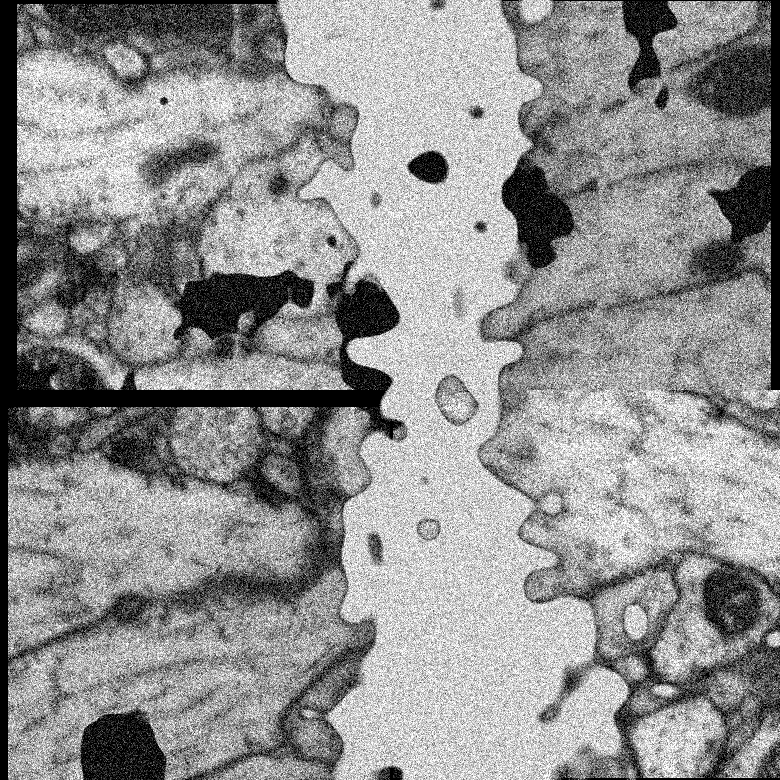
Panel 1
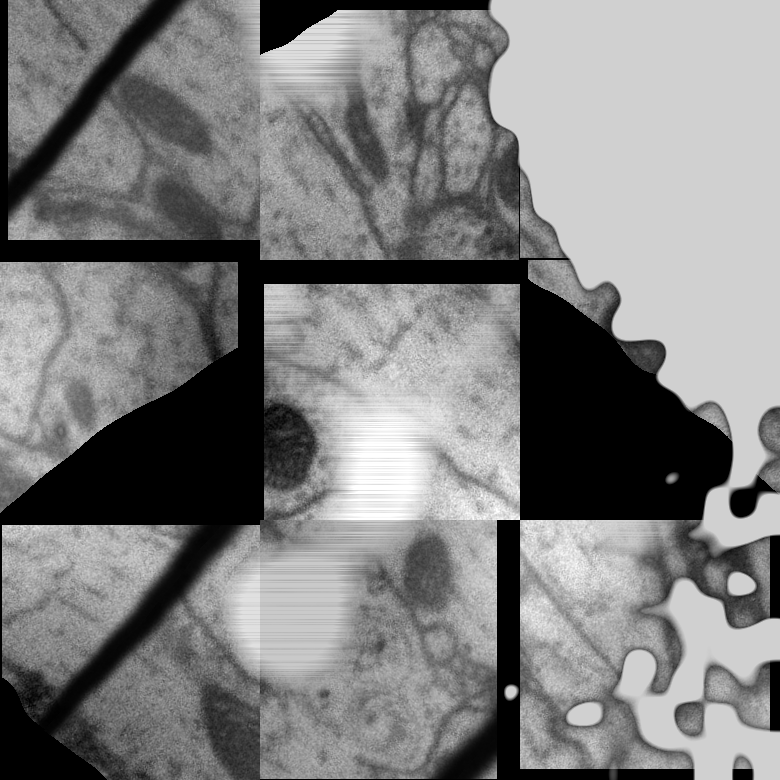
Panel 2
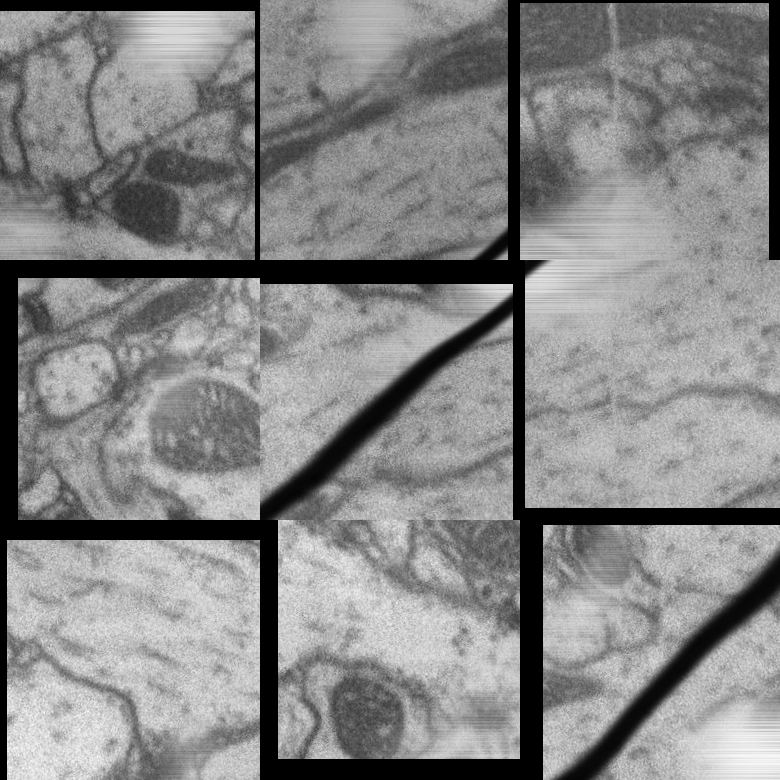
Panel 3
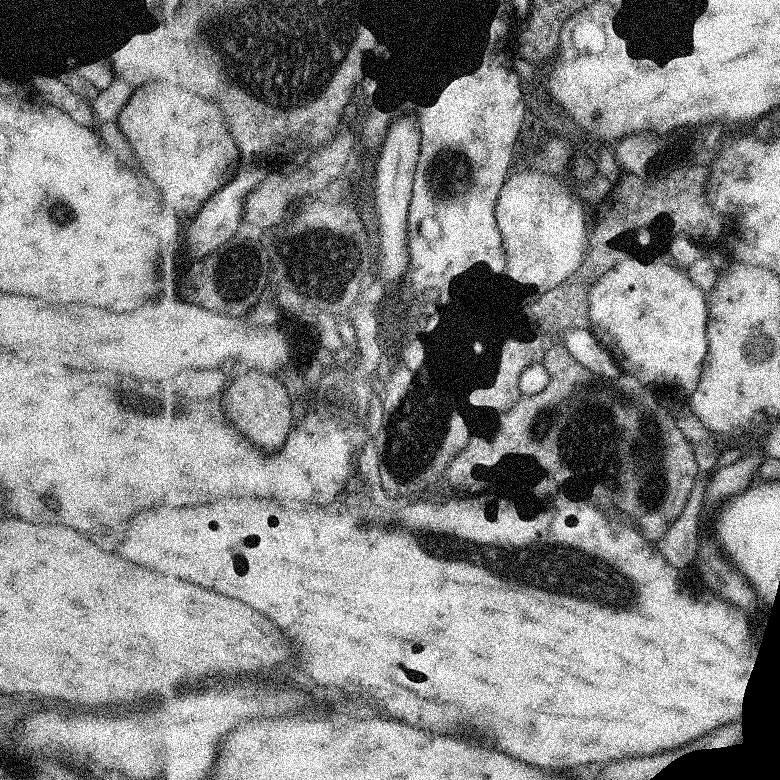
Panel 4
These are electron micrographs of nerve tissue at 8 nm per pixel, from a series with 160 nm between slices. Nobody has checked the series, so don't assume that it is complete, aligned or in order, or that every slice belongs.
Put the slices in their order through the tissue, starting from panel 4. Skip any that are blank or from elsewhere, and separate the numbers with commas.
4, 3, 1, 2

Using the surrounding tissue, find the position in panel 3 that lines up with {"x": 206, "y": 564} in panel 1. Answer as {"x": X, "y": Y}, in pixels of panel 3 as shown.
{"x": 473, "y": 45}

